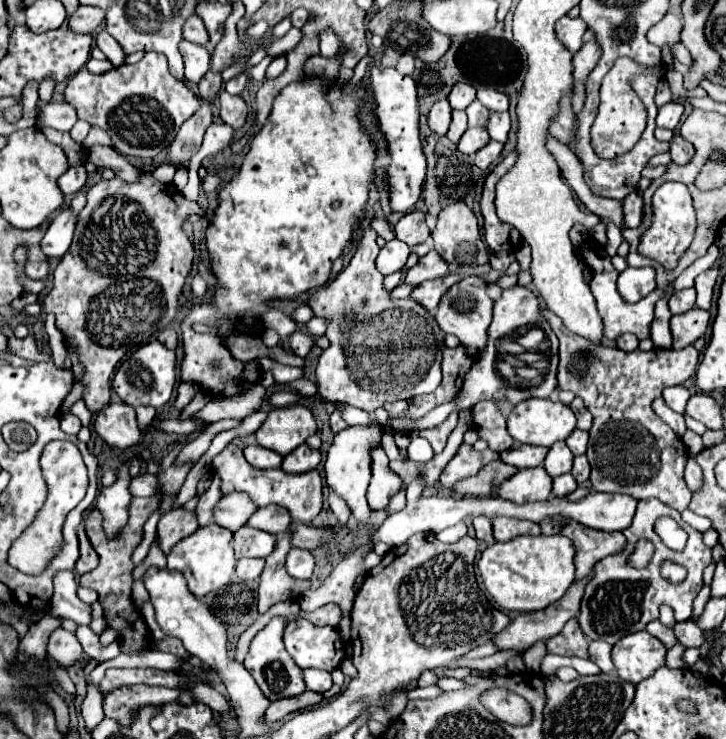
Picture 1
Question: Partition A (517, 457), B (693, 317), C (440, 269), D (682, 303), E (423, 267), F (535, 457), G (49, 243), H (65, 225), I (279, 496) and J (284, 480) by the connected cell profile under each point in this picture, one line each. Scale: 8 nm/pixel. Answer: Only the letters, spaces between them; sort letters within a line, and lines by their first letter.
A F
B
C E
D
G H
I J

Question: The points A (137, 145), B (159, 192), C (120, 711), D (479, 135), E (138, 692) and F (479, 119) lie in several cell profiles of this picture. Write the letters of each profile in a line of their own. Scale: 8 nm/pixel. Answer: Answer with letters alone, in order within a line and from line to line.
A
B
C E
D
F

